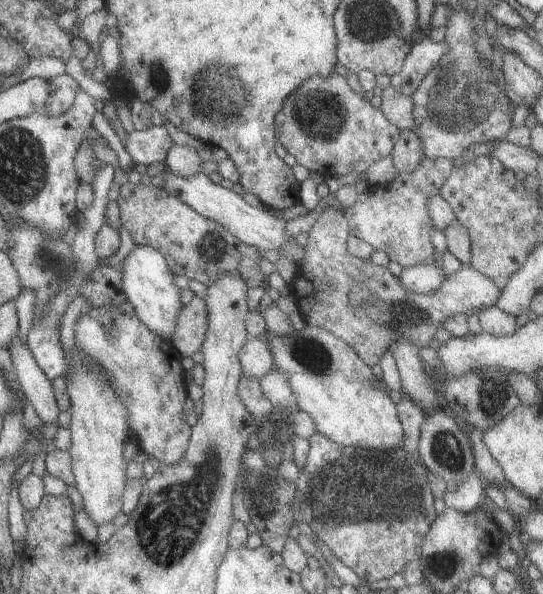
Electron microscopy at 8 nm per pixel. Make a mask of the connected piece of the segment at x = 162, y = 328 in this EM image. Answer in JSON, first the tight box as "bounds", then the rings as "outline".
{"bounds":[118,244,182,340],"outline":[[[134,244],[134,248],[130,248],[130,252],[118,264],[118,274],[120,274],[120,288],[126,296],[126,302],[134,308],[136,318],[146,328],[160,334],[164,340],[170,340],[174,328],[174,316],[182,308],[182,304],[178,302],[180,292],[172,284],[172,274],[160,252],[156,252],[146,244]]]}

